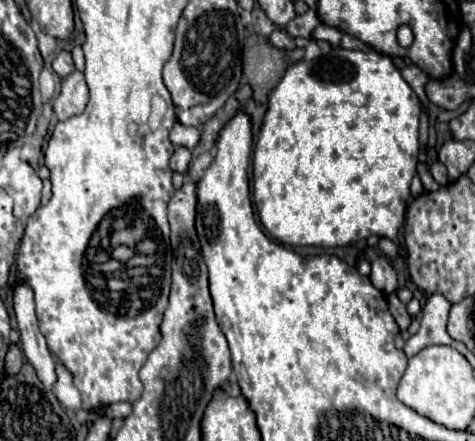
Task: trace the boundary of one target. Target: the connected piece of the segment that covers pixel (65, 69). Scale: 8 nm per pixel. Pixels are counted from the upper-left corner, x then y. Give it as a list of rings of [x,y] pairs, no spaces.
[[[62,50],[56,58],[54,58],[54,62],[52,62],[52,66],[54,66],[54,72],[60,76],[60,78],[64,78],[64,76],[68,76],[72,70],[74,70],[74,62],[72,62],[72,54],[68,52],[68,50]]]

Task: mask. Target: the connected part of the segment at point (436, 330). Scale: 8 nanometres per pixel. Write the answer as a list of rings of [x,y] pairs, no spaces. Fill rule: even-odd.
[[[432,294],[428,298],[428,302],[422,308],[420,330],[414,334],[414,338],[408,338],[403,348],[408,358],[432,344],[452,344],[452,338],[446,332],[450,306],[452,304],[442,294]]]

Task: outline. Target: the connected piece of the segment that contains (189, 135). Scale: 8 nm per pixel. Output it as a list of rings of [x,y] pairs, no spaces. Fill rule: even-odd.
[[[176,122],[174,128],[170,130],[170,140],[172,140],[174,146],[184,146],[184,148],[192,150],[200,140],[200,130]]]

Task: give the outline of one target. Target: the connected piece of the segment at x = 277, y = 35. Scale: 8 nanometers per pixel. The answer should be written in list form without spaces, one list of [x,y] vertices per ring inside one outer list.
[[[276,28],[276,30],[270,34],[270,42],[272,42],[276,48],[282,48],[282,50],[294,50],[294,48],[296,48],[294,38],[292,38],[288,32],[280,30],[280,28]]]

